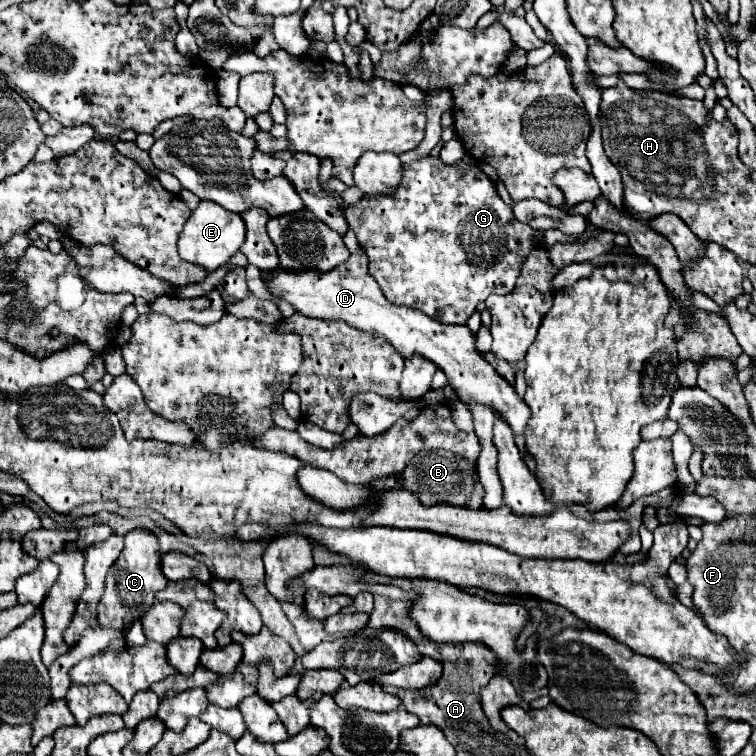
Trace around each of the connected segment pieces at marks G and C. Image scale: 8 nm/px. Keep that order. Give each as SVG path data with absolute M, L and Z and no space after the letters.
M427 156L403 166L403 178L397 192L389 196L363 196L357 204L345 210L349 226L369 256L369 272L381 286L383 294L393 304L417 308L443 324L465 324L477 304L491 292L511 292L521 274L525 256L529 256L537 244L533 228L521 224L513 216L511 208L497 196L487 174L481 172L481 178L477 180L451 180L453 174L475 170L475 164L457 162L447 166L439 158Z
M131 530L125 534L125 548L107 574L107 586L97 608L97 618L103 628L127 630L153 606L157 592L167 586L167 580L159 568L159 558L159 544L153 532Z

